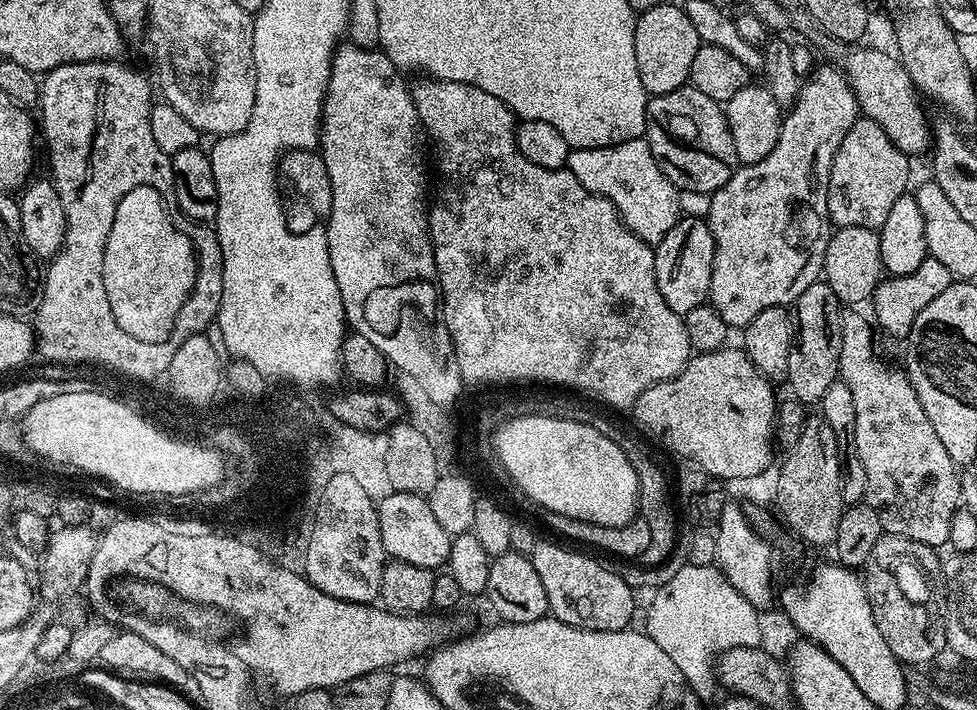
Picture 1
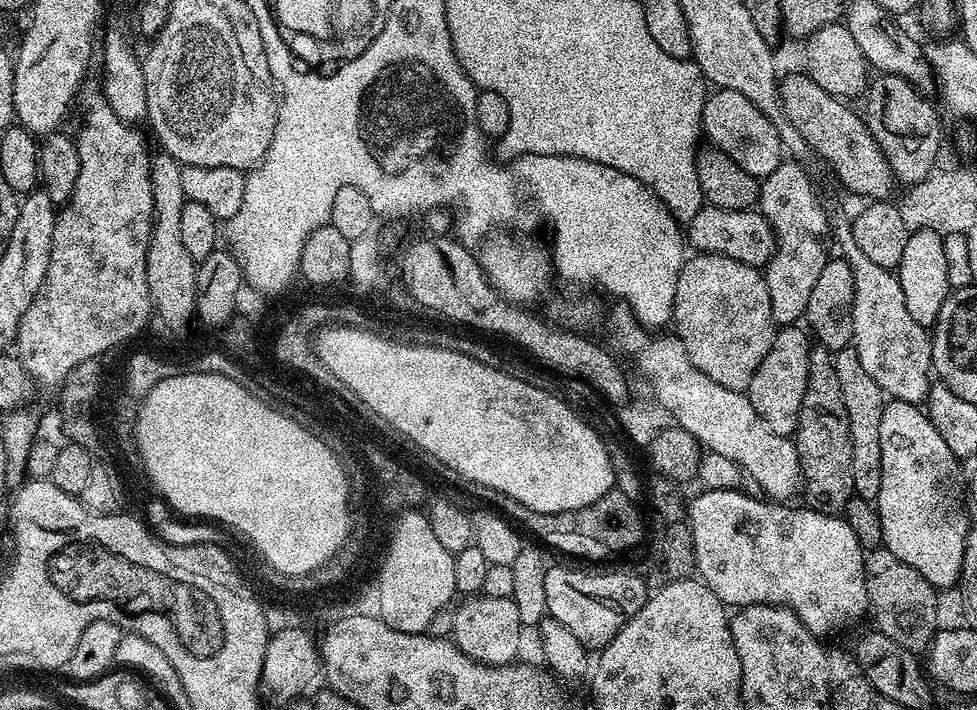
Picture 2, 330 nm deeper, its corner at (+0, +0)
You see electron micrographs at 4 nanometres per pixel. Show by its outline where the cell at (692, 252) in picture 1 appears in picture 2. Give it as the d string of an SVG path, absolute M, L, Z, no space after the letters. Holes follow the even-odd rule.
M705 206L694 214L694 218L686 226L686 240L692 244L697 253L722 254L726 258L734 258L738 262L746 262L750 266L763 269L772 259L776 248L776 236L772 232L770 222L759 210L726 210Z

